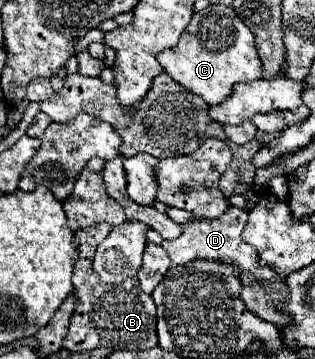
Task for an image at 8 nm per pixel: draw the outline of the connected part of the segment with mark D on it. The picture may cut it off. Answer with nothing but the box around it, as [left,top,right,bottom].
[161,205,291,329]

